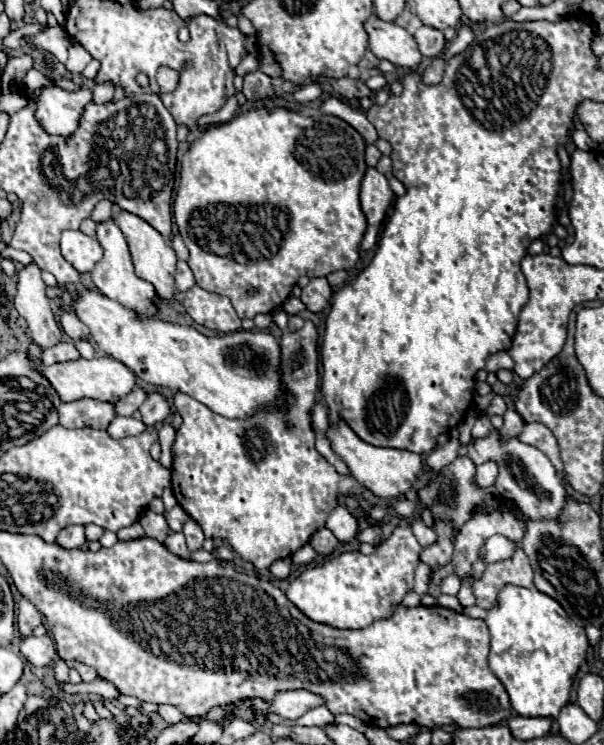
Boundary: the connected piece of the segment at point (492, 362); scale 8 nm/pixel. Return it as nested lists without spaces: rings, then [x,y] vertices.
[[[496,352],[496,354],[492,354],[488,360],[486,360],[486,372],[498,372],[498,370],[502,370],[502,368],[506,368],[506,370],[512,370],[514,368],[514,360],[510,358],[510,354],[508,352]]]

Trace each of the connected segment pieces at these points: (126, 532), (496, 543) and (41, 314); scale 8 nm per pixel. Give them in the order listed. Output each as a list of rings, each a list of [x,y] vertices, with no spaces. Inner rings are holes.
[[[134,522],[132,526],[126,526],[126,528],[118,530],[118,538],[120,540],[136,540],[136,538],[142,538],[142,536],[144,536],[144,528],[138,522]]]
[[[490,536],[484,546],[480,548],[480,560],[484,564],[492,564],[492,562],[500,562],[500,560],[508,560],[512,558],[512,552],[516,550],[516,544],[512,544],[512,540],[508,540],[506,536]]]
[[[30,264],[18,274],[18,292],[16,292],[16,310],[26,318],[32,340],[44,350],[52,344],[58,344],[64,336],[64,330],[56,322],[56,316],[46,298],[46,284],[40,278],[40,268]]]

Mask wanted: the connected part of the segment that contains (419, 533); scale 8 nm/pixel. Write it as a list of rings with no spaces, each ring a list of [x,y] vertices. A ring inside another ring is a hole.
[[[416,520],[416,522],[412,524],[412,532],[414,532],[414,536],[416,536],[416,540],[420,542],[422,548],[426,548],[426,546],[430,546],[430,544],[436,542],[436,532],[434,532],[432,528],[426,528],[426,526],[422,524],[422,520]]]

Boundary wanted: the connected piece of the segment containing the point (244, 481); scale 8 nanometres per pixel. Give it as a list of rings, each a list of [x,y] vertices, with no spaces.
[[[306,320],[300,330],[282,336],[282,382],[284,390],[296,398],[296,402],[286,406],[284,412],[258,412],[246,420],[230,420],[214,414],[210,408],[188,394],[178,392],[174,396],[174,406],[184,422],[176,432],[172,446],[172,492],[182,510],[200,524],[206,538],[226,540],[244,560],[252,562],[256,568],[270,568],[274,560],[290,558],[298,548],[308,544],[314,532],[324,528],[326,518],[338,506],[340,496],[358,496],[364,490],[352,476],[338,474],[336,468],[314,448],[310,410],[316,402],[318,390],[316,348],[318,332],[312,320]]]

